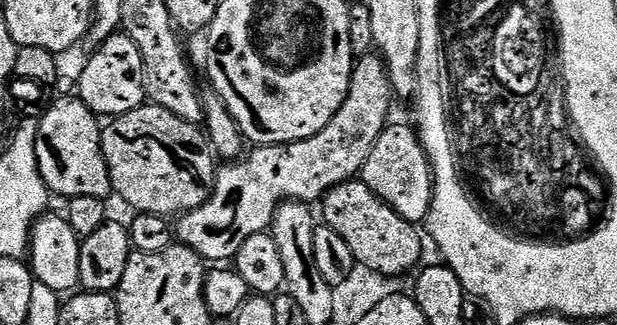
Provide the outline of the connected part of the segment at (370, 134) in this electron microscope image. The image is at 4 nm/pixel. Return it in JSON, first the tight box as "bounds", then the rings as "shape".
{"bounds":[174,52,394,262],"shape":[[[372,52],[359,57],[352,70],[350,90],[338,114],[334,114],[334,118],[330,118],[330,122],[326,122],[326,126],[322,126],[322,130],[318,130],[318,134],[310,138],[289,144],[256,146],[251,149],[252,153],[249,151],[243,158],[225,163],[217,171],[212,197],[198,210],[190,210],[179,217],[174,228],[179,243],[187,244],[190,250],[194,250],[206,262],[231,261],[238,254],[238,250],[242,250],[242,242],[246,242],[246,238],[254,238],[254,234],[271,229],[274,214],[284,201],[320,202],[327,192],[334,190],[334,186],[357,179],[364,171],[366,158],[370,158],[370,150],[374,150],[374,142],[378,142],[378,134],[382,134],[382,130],[389,123],[388,111],[392,108],[392,100],[394,101],[392,83],[384,61]]]}

